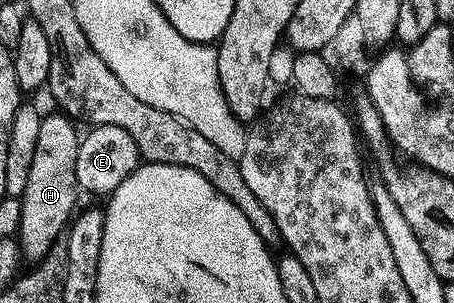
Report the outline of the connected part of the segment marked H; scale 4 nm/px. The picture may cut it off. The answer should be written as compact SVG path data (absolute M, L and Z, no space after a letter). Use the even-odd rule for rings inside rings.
M54 112L43 117L40 144L36 144L36 160L32 160L32 176L28 176L28 188L21 199L20 245L22 257L27 263L37 264L46 259L54 243L67 233L79 209L80 187L76 176L78 143L75 123L65 113Z

